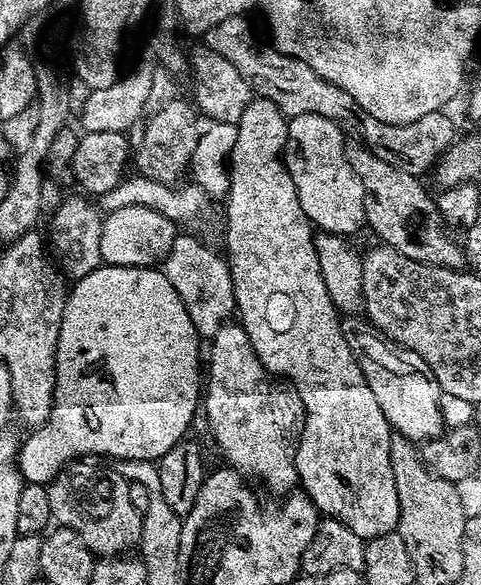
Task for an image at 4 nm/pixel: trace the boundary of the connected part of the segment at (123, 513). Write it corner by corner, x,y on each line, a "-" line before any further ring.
74,460
56,474
52,482
48,483
48,498
51,500
53,522
57,526
71,528
87,544
94,556
101,558
116,558
130,553
129,550
141,541
141,520
143,515
137,511
135,504
131,504
129,483
115,468
104,470
101,466
92,466
89,460

